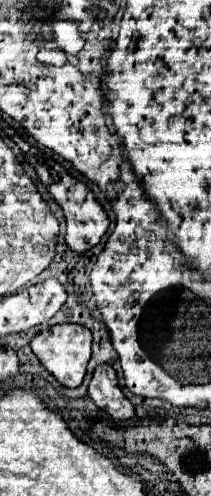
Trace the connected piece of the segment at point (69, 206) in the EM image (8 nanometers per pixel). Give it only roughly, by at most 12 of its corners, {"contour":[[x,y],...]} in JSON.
{"contour":[[61,177],[47,189],[65,213],[69,249],[85,253],[109,227],[83,181]]}

